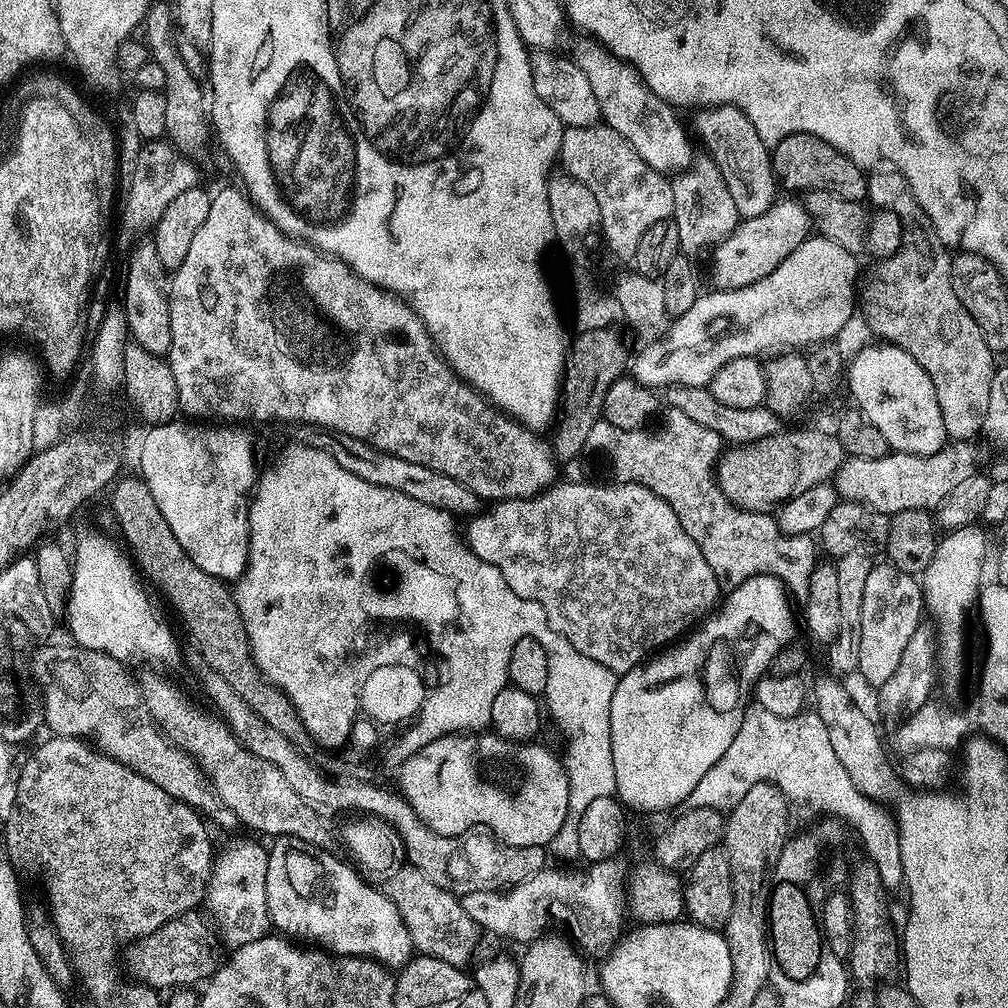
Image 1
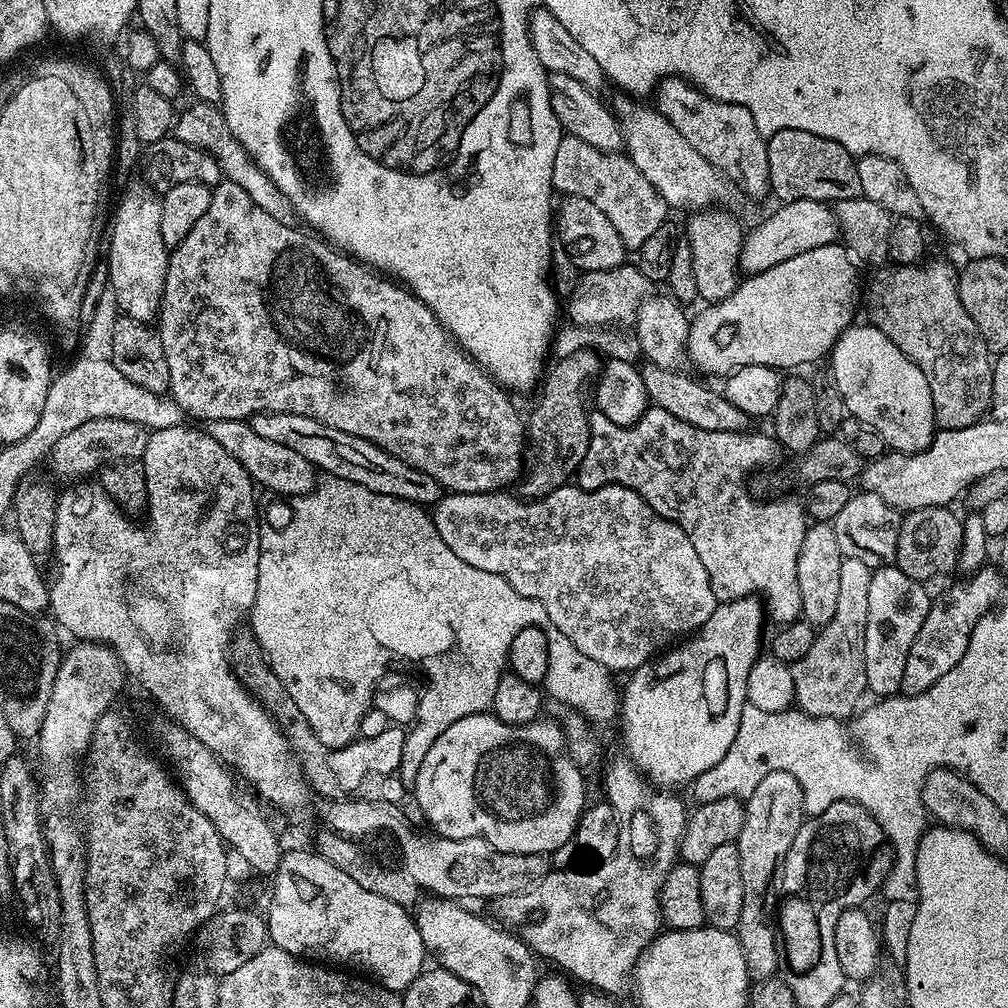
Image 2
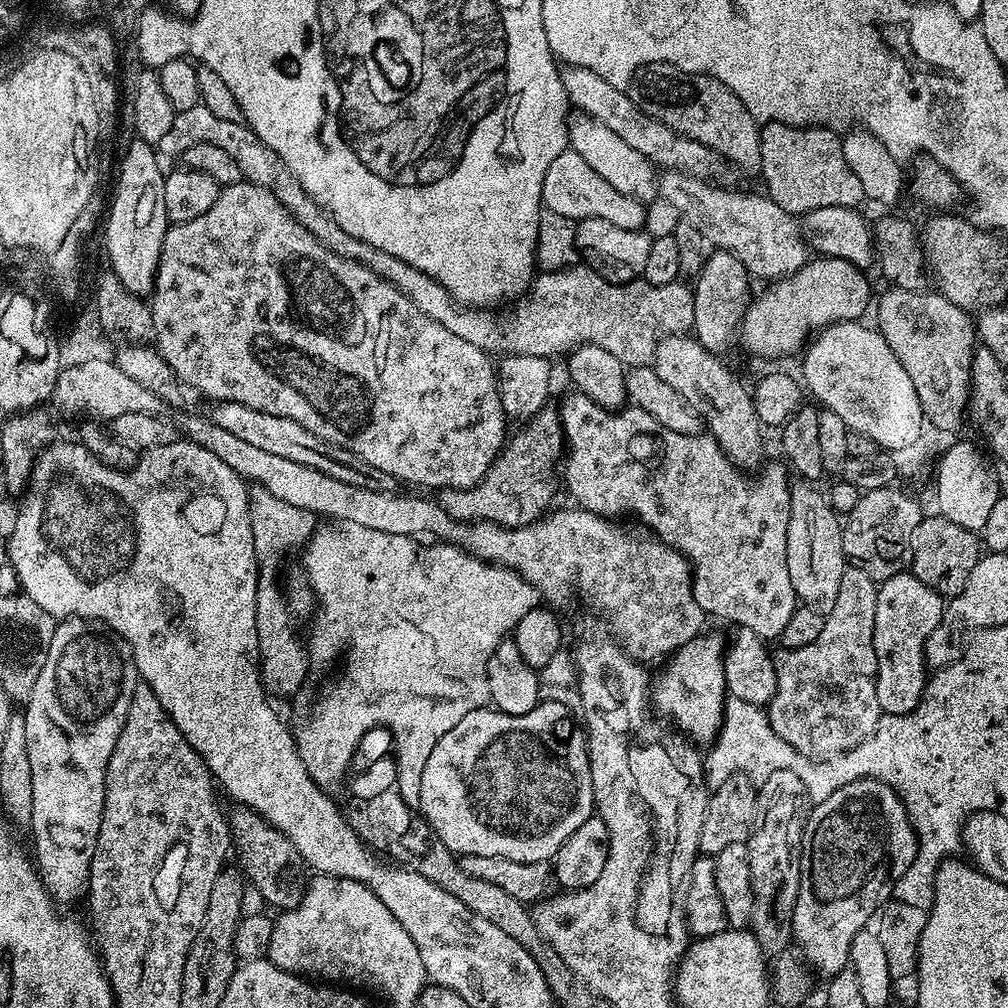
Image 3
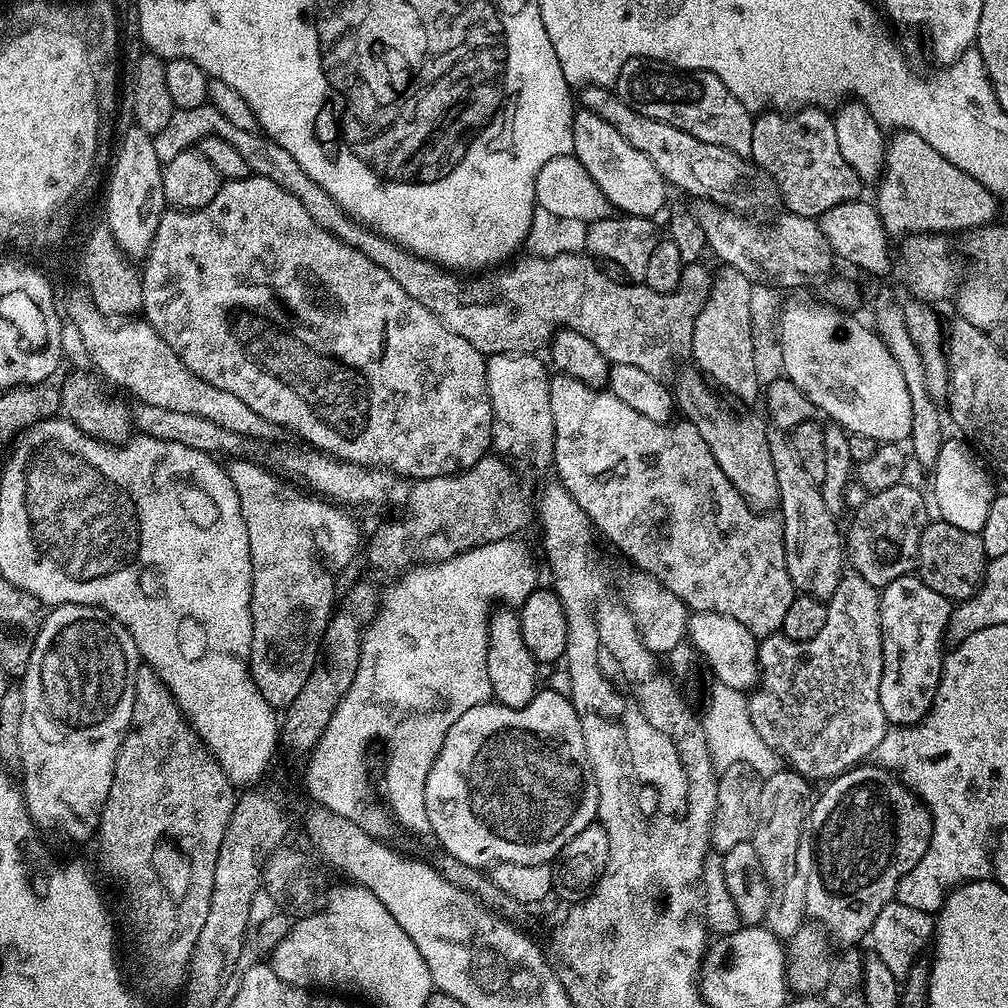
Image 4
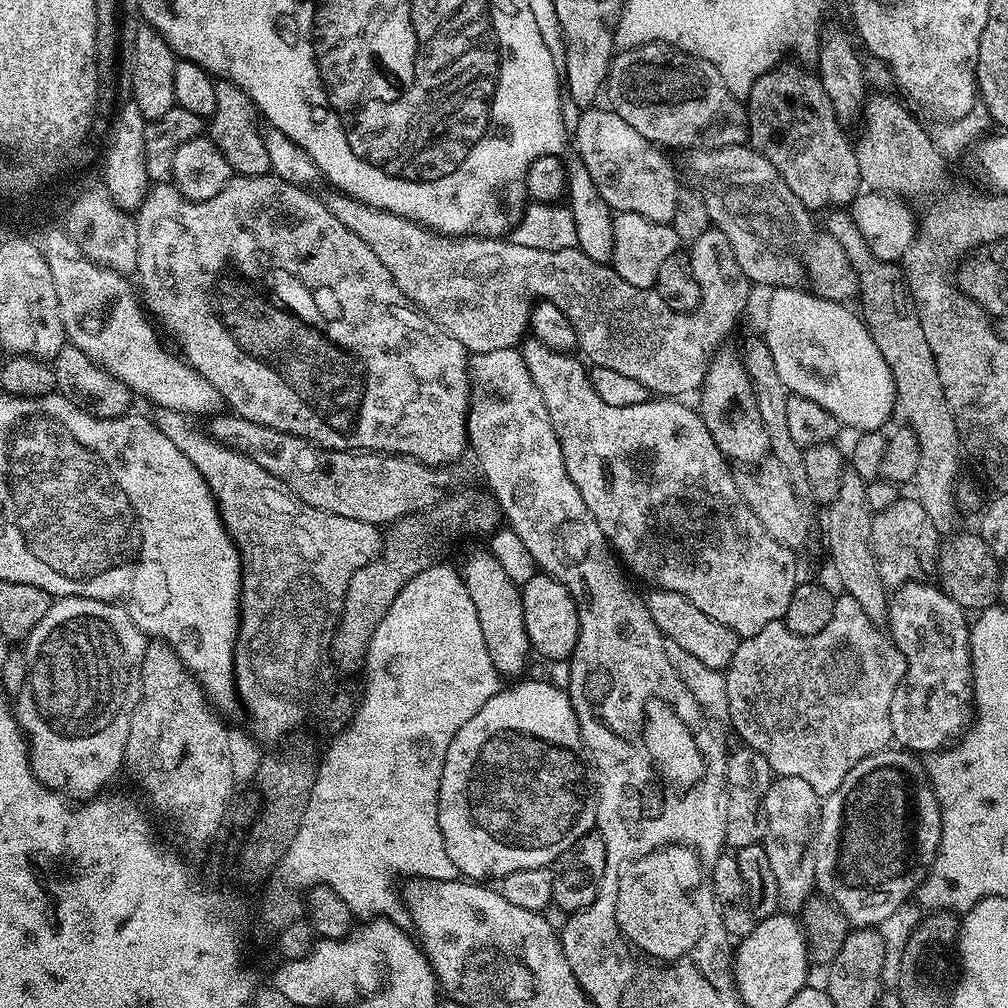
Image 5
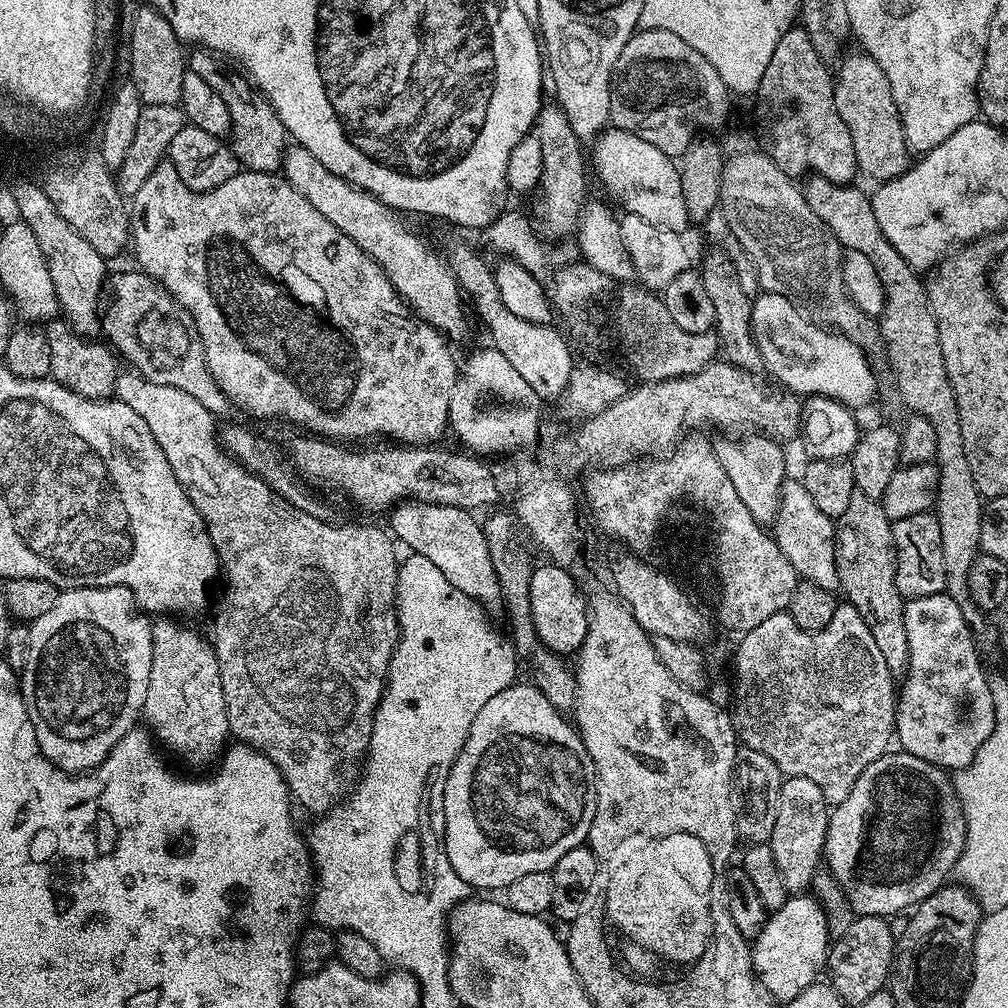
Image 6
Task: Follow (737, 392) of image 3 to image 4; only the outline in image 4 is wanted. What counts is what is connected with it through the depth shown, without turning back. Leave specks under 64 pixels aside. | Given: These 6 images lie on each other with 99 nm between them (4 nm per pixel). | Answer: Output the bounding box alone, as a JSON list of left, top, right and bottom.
[674,375,780,510]

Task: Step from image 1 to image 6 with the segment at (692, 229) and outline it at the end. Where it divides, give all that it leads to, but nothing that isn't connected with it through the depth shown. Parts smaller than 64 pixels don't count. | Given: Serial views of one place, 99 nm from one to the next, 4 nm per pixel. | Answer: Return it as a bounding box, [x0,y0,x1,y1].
[714,434,786,526]

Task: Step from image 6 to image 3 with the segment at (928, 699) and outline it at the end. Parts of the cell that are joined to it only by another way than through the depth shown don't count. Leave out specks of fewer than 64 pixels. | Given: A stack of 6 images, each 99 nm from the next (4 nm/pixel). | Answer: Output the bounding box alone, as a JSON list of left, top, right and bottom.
[874,570,946,716]

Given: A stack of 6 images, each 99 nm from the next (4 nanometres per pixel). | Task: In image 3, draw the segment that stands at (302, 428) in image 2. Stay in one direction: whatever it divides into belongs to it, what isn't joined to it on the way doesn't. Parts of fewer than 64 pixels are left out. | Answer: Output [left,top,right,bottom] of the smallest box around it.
[211,400,394,492]

